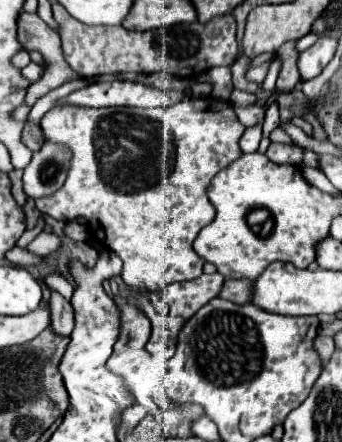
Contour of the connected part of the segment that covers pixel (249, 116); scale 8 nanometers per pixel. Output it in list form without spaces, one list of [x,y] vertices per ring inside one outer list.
[[[258,101],[258,103],[256,103],[256,105],[252,105],[252,107],[236,107],[236,105],[234,105],[234,109],[236,109],[238,119],[242,121],[242,125],[244,125],[244,127],[252,127],[252,125],[256,125],[256,123],[264,117],[262,101]]]

